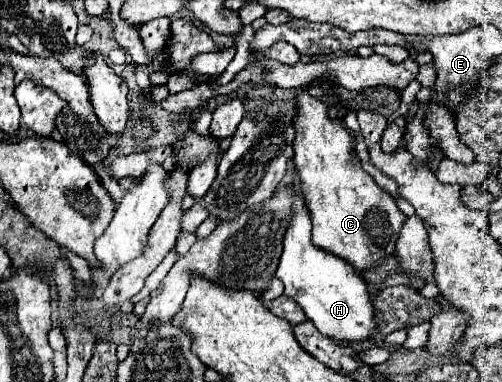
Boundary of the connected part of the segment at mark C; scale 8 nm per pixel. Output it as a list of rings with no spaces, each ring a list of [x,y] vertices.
[[[335,83],[325,85],[323,99],[311,97],[307,87],[297,95],[293,163],[313,221],[311,241],[315,247],[347,261],[355,271],[365,273],[377,267],[385,257],[395,255],[395,245],[407,217],[399,211],[395,199],[363,171],[355,155],[355,137],[345,129],[343,119],[327,117],[327,105],[339,103],[339,99],[329,91],[331,85]]]

